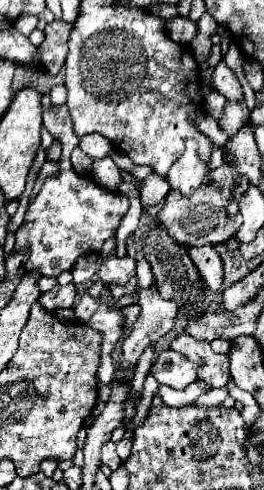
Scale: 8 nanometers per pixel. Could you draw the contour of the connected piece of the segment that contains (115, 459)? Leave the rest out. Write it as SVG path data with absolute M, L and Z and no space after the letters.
M106 442L102 446L102 464L110 466L112 470L116 470L122 464L122 460L120 460L120 456L116 452L116 444L114 442Z

